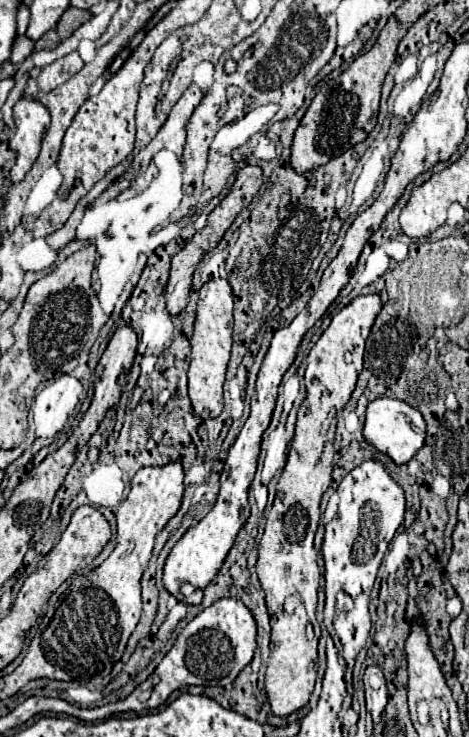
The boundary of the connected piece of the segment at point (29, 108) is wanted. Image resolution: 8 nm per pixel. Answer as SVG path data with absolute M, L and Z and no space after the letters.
M23 97L13 107L15 135L9 141L9 149L15 153L15 163L7 169L7 179L19 183L35 163L41 151L41 139L49 127L49 111L37 103L37 99Z

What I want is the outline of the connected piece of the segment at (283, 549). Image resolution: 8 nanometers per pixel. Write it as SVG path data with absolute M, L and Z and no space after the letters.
M363 295L343 307L307 355L305 387L307 397L297 413L295 437L287 465L277 483L273 509L267 517L259 543L257 577L265 591L271 615L271 657L265 671L265 691L273 715L287 717L309 703L317 675L317 637L313 635L319 565L313 551L313 537L319 521L319 503L331 485L333 437L337 413L347 405L357 375L363 367L363 349L375 317L381 311L379 295Z

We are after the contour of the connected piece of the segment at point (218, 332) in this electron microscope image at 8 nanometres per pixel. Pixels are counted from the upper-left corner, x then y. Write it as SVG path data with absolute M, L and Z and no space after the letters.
M209 279L203 283L197 301L195 329L191 337L191 365L189 365L189 399L193 411L201 419L219 417L223 411L223 381L231 353L233 329L233 291L227 279Z

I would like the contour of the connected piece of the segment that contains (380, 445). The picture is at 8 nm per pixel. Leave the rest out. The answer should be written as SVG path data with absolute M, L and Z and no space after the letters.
M379 397L369 403L363 437L369 445L373 445L377 451L389 455L397 465L407 463L425 441L425 421L417 409L407 405L405 401L391 399L391 397Z

